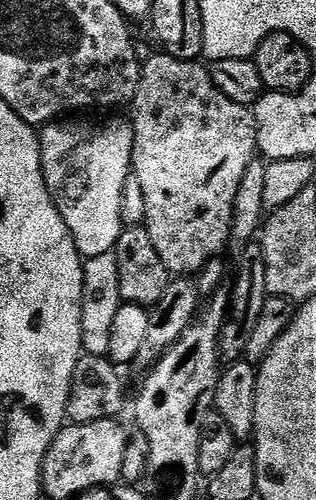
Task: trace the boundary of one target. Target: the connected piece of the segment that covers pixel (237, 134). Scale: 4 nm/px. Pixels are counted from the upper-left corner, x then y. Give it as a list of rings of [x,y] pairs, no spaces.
[[[157,52],[154,58],[146,57],[137,95],[131,103],[132,173],[139,184],[143,184],[143,200],[147,200],[143,225],[151,236],[151,244],[155,244],[155,252],[159,252],[163,264],[173,276],[196,275],[210,259],[222,253],[221,249],[229,246],[235,192],[239,192],[243,172],[247,172],[258,153],[254,111],[223,96],[223,92],[215,88],[208,69],[201,64],[197,60],[184,62],[164,52]]]

